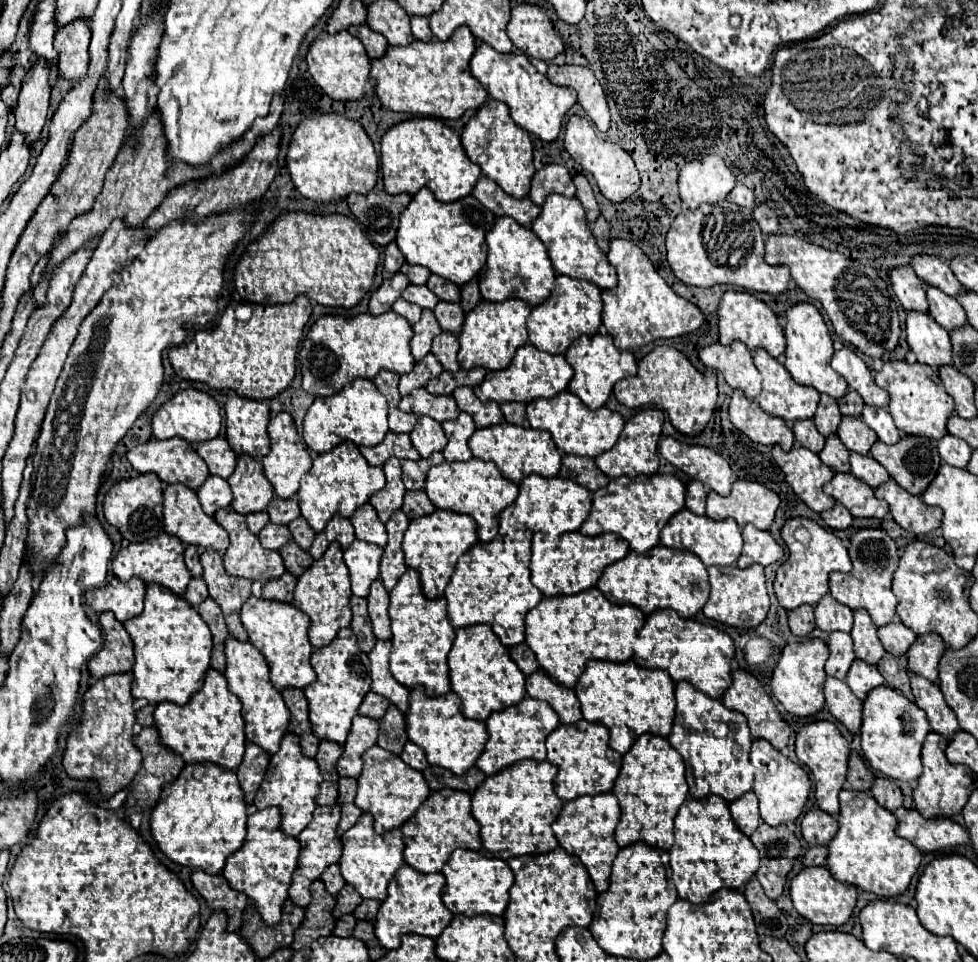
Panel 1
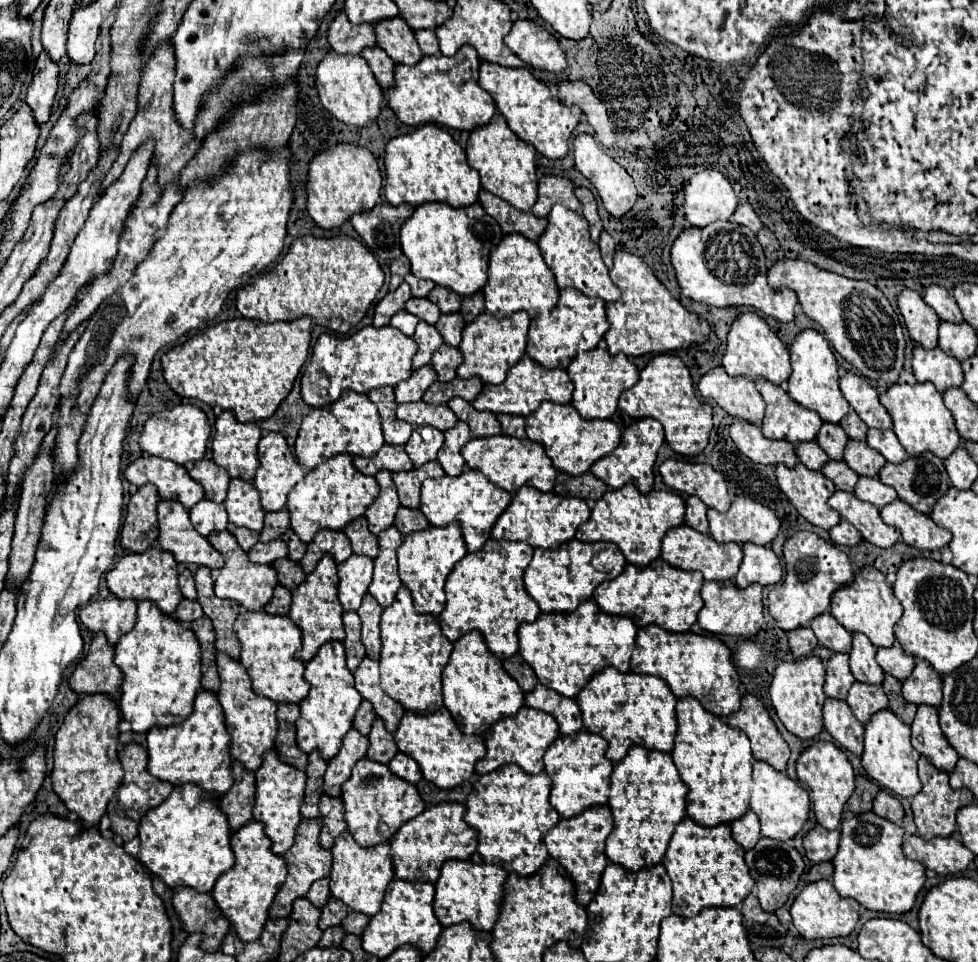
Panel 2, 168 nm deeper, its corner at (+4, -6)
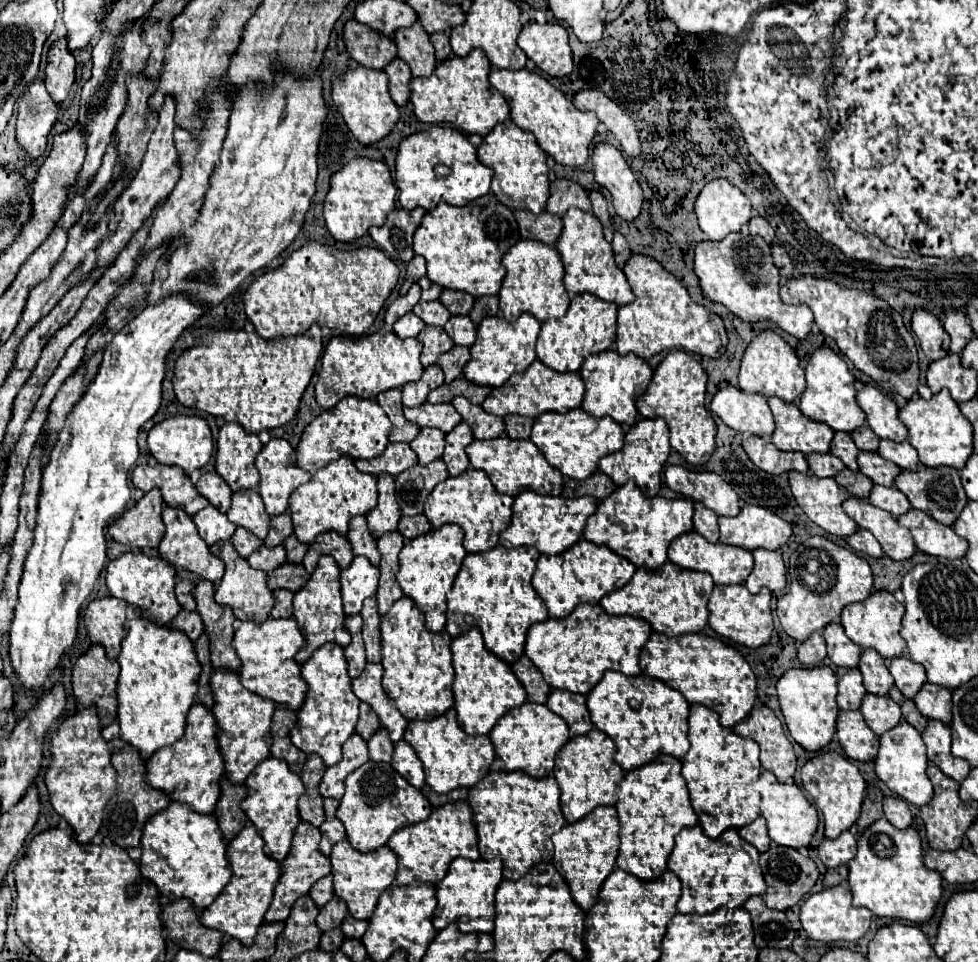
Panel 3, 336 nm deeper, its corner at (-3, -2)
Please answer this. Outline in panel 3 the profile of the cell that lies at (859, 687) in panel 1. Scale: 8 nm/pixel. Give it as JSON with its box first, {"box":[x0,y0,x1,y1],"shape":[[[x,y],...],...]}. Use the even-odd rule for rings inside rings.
{"box":[860,693,902,735],"shape":[[[866,693],[864,701],[862,701],[862,707],[860,707],[860,713],[864,715],[868,727],[876,735],[886,733],[888,729],[892,729],[894,725],[898,725],[898,721],[902,719],[900,705],[894,703],[888,695],[882,697],[882,695]]]}

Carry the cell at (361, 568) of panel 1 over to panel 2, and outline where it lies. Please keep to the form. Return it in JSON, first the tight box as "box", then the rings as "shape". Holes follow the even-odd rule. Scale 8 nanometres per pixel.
{"box":[339,555,373,611],"shape":[[[351,555],[339,563],[339,601],[345,611],[357,611],[373,577],[373,559]]]}

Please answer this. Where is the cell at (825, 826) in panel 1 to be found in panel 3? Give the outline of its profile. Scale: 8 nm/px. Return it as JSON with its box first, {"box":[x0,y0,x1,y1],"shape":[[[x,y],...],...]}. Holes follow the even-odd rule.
{"box":[818,831,856,867],"shape":[[[850,831],[840,833],[838,839],[822,839],[818,845],[818,857],[826,867],[838,867],[848,863],[856,853],[856,837]]]}

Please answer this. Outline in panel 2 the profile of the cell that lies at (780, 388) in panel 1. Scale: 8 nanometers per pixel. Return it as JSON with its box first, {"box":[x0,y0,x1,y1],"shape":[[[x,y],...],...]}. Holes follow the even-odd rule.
{"box":[755,377,823,443],"shape":[[[757,377],[755,387],[767,405],[761,425],[761,431],[767,439],[783,439],[789,443],[817,439],[817,433],[823,425],[817,413],[797,403],[793,405],[793,399],[779,385],[773,385],[763,377]]]}

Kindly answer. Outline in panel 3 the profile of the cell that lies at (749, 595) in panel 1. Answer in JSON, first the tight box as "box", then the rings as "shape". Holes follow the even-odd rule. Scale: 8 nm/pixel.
{"box":[708,585,774,647],"shape":[[[716,585],[708,601],[708,609],[710,609],[708,623],[718,635],[732,639],[738,645],[760,647],[770,641],[774,629],[770,599],[772,599],[770,589],[760,589],[756,595],[752,595],[744,585]]]}

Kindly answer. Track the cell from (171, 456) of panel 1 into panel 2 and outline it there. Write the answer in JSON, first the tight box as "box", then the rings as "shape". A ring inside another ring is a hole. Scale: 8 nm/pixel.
{"box":[125,455,203,509],"shape":[[[141,455],[125,469],[125,479],[137,487],[153,483],[161,499],[179,501],[185,509],[203,499],[201,485],[189,477],[185,467],[161,457]]]}

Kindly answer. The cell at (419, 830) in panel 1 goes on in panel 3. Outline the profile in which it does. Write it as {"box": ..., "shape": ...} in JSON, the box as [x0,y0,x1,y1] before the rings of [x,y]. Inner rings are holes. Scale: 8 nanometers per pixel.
{"box":[388,801,480,885],"shape":[[[454,801],[442,807],[434,807],[426,821],[420,821],[420,823],[414,823],[396,831],[390,837],[388,845],[398,855],[396,883],[400,885],[414,883],[414,881],[426,881],[426,883],[436,885],[438,881],[444,879],[452,859],[456,857],[466,857],[474,861],[480,859],[476,825],[472,819],[472,809],[466,801]]]}

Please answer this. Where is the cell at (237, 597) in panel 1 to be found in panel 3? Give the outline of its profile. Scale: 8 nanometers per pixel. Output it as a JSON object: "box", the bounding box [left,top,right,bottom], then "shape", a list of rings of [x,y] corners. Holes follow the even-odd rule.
{"box":[196,579,240,671],"shape":[[[202,579],[196,589],[196,611],[204,619],[204,629],[210,635],[210,653],[212,653],[212,665],[214,667],[228,667],[232,671],[238,671],[240,659],[234,653],[232,639],[234,639],[234,613],[230,607],[220,605],[214,601],[214,583],[208,579]]]}

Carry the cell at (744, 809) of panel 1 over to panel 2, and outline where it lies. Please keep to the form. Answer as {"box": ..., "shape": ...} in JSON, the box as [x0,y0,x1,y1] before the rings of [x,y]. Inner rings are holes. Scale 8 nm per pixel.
{"box":[731,811,761,849],"shape":[[[747,811],[739,821],[731,823],[733,829],[733,839],[743,847],[743,849],[753,849],[753,845],[761,839],[759,833],[759,821],[757,815],[753,815],[751,811]]]}

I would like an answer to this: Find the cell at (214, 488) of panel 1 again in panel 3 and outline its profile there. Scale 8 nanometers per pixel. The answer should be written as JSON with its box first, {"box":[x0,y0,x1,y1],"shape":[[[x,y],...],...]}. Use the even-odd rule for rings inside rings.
{"box":[194,505,236,545],"shape":[[[208,505],[202,511],[198,511],[194,517],[194,523],[198,527],[200,537],[208,543],[214,545],[216,541],[228,541],[232,533],[236,531],[236,525],[232,525],[226,517],[226,513],[218,511],[216,507]]]}

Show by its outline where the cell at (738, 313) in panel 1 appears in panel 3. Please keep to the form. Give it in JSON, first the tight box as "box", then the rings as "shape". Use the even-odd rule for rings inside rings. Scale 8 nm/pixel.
{"box":[738,329,804,401],"shape":[[[764,329],[758,333],[756,339],[746,347],[740,373],[738,373],[738,387],[746,393],[762,393],[762,395],[776,395],[784,401],[794,401],[802,395],[804,389],[804,369],[800,367],[798,355],[794,349],[772,329]]]}

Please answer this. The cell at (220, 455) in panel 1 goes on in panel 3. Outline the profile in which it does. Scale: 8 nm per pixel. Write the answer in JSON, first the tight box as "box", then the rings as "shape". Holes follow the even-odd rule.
{"box":[196,471,232,513],"shape":[[[216,471],[202,473],[196,483],[196,489],[200,495],[204,495],[210,501],[210,505],[214,505],[216,509],[220,509],[224,513],[228,511],[232,489],[230,489],[230,485],[226,485],[226,481]]]}

